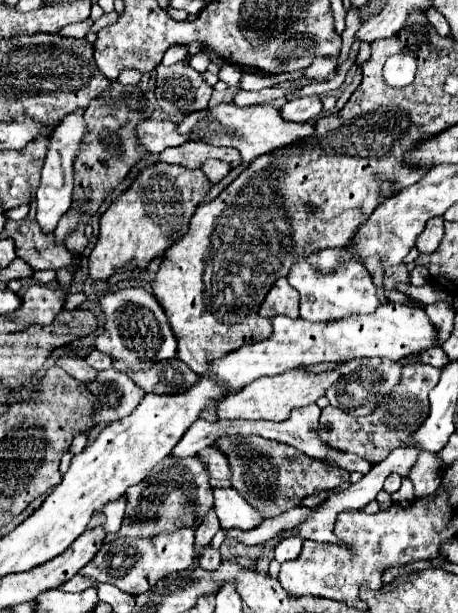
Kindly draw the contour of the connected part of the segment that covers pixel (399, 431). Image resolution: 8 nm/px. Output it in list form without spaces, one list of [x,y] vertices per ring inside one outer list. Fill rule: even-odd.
[[[418,355],[406,357],[406,365],[402,367],[402,381],[398,389],[394,389],[388,397],[384,397],[380,407],[372,415],[350,417],[342,409],[336,409],[332,405],[322,409],[320,415],[322,441],[334,449],[356,453],[370,463],[384,461],[384,457],[388,457],[392,449],[408,445],[410,433],[424,423],[424,417],[428,415],[428,393],[438,383],[438,379],[440,379],[440,369],[422,363]]]

